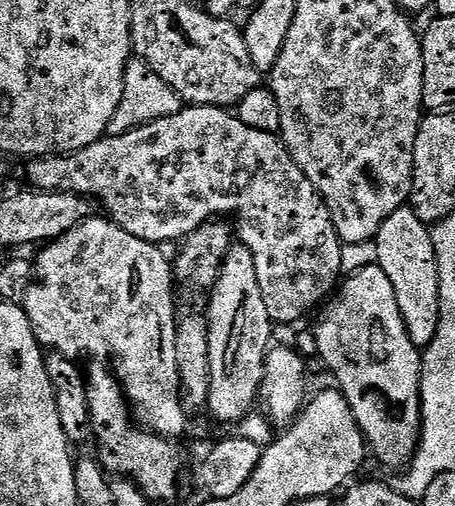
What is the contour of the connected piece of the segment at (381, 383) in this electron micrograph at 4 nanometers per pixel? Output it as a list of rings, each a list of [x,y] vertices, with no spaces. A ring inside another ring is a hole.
[[[371,262],[368,268],[355,272],[338,285],[337,291],[326,301],[322,309],[323,317],[315,328],[315,348],[323,359],[323,364],[335,375],[334,383],[343,397],[349,402],[351,413],[359,423],[368,449],[379,455],[383,464],[391,468],[410,465],[415,455],[417,441],[421,431],[419,414],[419,374],[421,371],[421,352],[415,343],[407,337],[407,328],[393,294],[389,278],[378,266]]]

